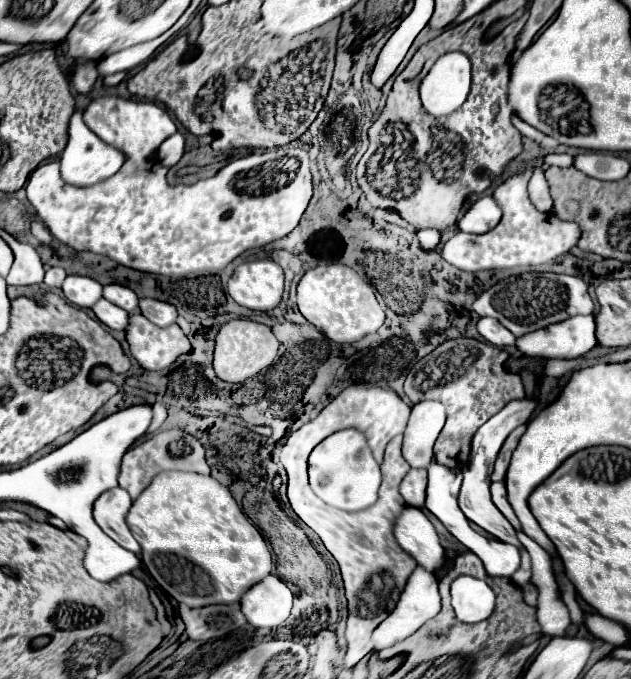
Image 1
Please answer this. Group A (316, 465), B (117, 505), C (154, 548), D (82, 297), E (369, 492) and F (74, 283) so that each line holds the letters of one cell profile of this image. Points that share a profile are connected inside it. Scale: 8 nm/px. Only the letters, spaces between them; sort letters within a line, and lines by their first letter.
A E
B
C
D F

